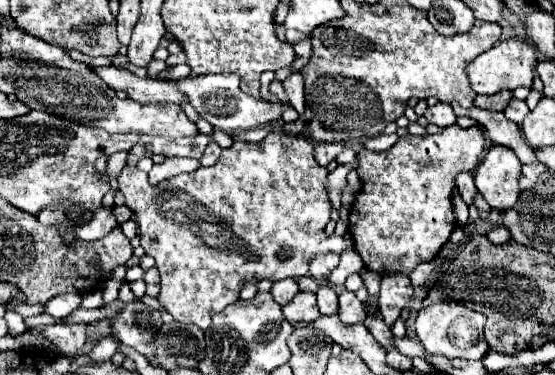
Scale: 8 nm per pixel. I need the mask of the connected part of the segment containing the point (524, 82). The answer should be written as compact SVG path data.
M504 40L498 42L494 48L488 52L480 54L470 66L468 66L468 78L470 78L470 88L476 94L492 96L500 90L516 90L518 86L532 86L532 68L538 64L534 48L530 44L520 42L520 40Z

